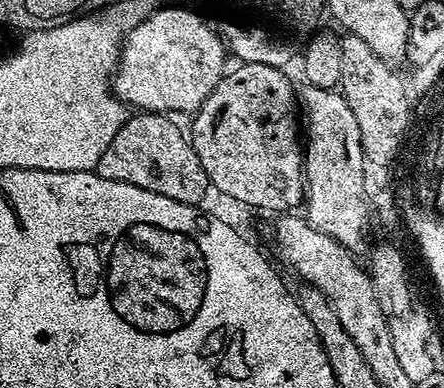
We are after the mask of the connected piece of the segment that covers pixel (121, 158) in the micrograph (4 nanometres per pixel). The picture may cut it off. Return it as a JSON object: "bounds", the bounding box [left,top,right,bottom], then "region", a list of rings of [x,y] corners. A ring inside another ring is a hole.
{"bounds":[96,111,211,206],"region":[[[137,111],[126,116],[123,127],[119,127],[119,135],[115,135],[107,151],[103,151],[96,173],[103,179],[131,183],[135,187],[167,195],[167,199],[200,206],[205,192],[211,189],[209,176],[207,171],[203,171],[203,163],[199,163],[199,155],[195,155],[186,130],[184,133],[173,121],[176,120],[172,116],[163,113]]]}

